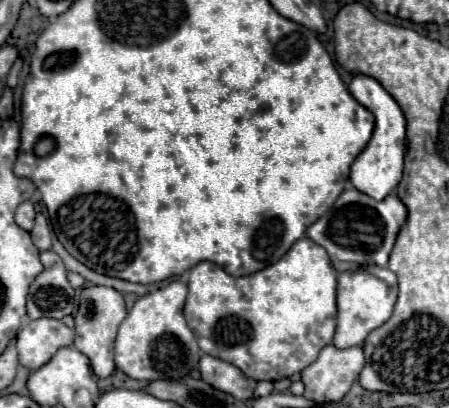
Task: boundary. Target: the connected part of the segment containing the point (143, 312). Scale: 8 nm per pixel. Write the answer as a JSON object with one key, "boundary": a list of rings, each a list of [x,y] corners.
{"boundary":[[[174,280],[166,288],[150,292],[134,302],[114,340],[116,368],[120,368],[130,378],[146,382],[184,378],[194,368],[198,368],[202,352],[182,314],[186,292],[186,284]]]}

